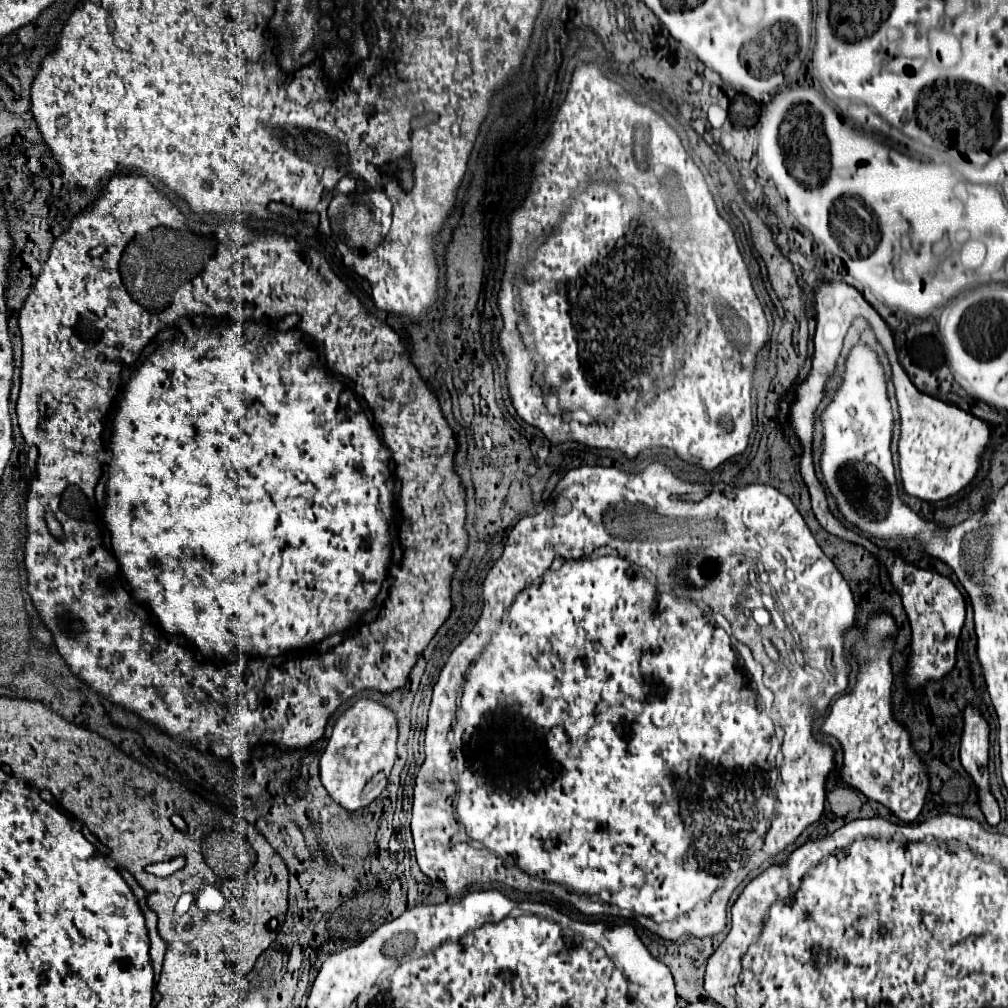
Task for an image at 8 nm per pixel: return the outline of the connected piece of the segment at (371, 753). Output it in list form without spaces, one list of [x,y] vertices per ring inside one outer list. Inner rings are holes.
[[[360,698],[336,720],[328,746],[320,758],[320,782],[338,806],[356,812],[380,796],[386,784],[374,778],[376,774],[388,772],[394,764],[396,738],[398,730],[394,712],[370,698]]]

